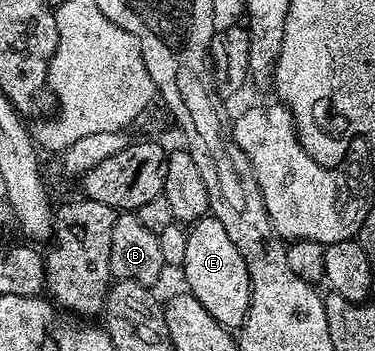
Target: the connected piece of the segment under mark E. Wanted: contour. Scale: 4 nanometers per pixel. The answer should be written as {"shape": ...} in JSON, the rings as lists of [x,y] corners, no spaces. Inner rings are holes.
{"shape":[[[205,216],[190,226],[185,243],[185,263],[181,273],[187,280],[186,288],[227,329],[238,330],[251,306],[251,276],[241,251],[229,240],[225,227],[213,216]]]}

